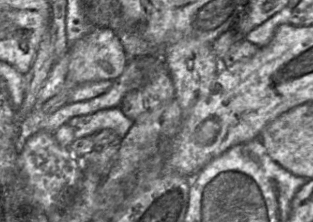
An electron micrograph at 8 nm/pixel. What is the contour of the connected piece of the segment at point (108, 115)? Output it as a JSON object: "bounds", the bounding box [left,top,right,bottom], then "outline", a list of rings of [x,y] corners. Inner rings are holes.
{"bounds":[74,107,134,139],"outline":[[[119,107],[98,111],[80,127],[74,127],[75,139],[93,136],[105,129],[113,130],[124,138],[132,128],[134,121],[129,119]]]}

